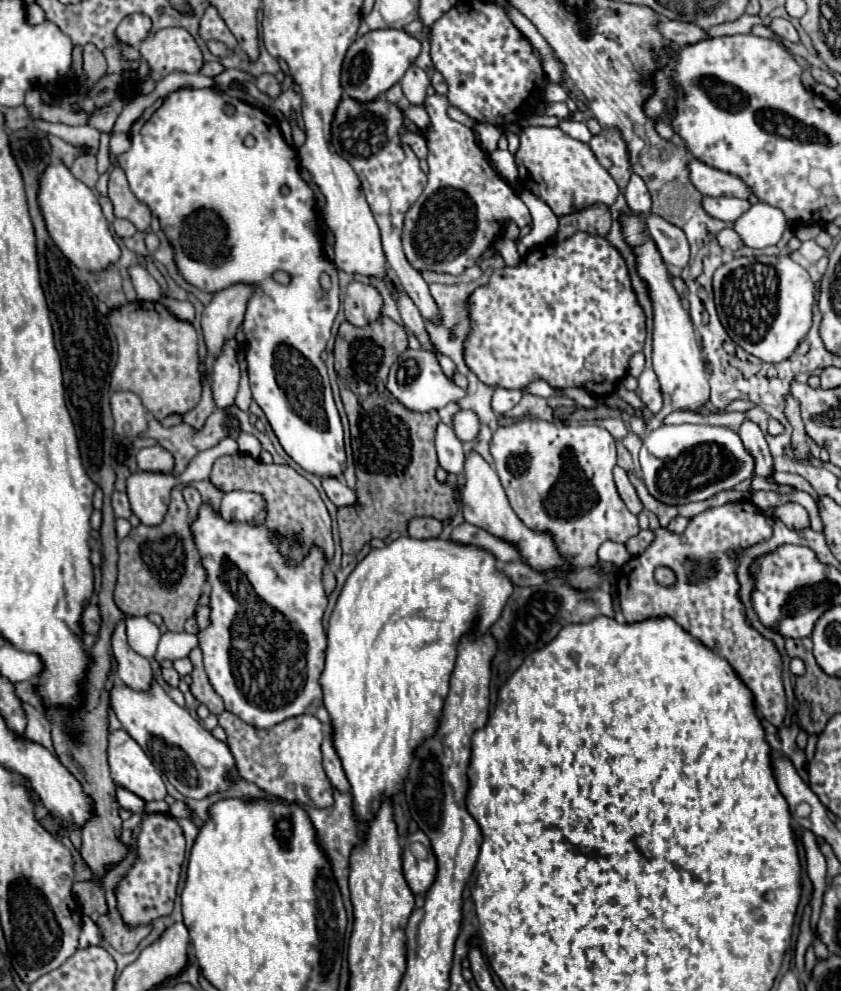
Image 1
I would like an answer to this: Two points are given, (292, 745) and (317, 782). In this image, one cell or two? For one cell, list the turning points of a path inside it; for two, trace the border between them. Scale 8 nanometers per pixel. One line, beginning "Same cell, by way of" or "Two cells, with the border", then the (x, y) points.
Same cell, by way of (294, 770)

